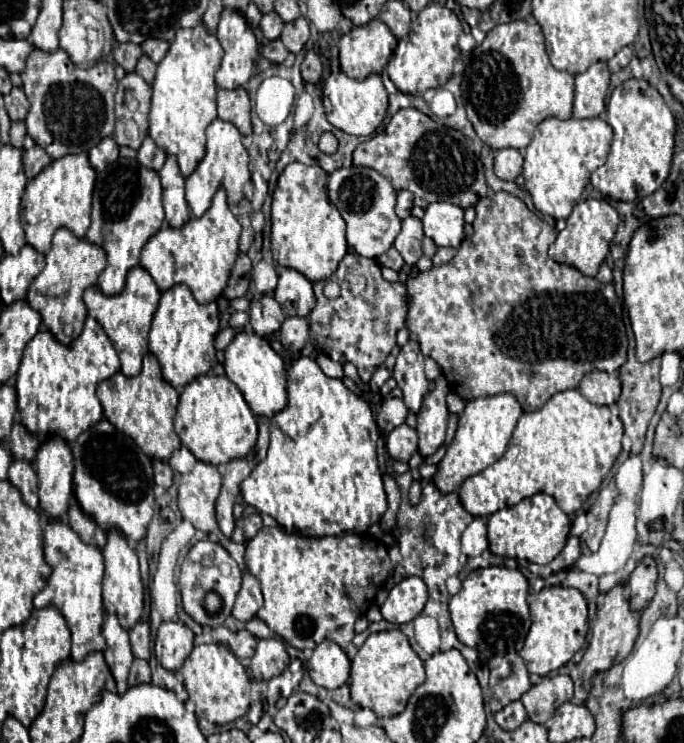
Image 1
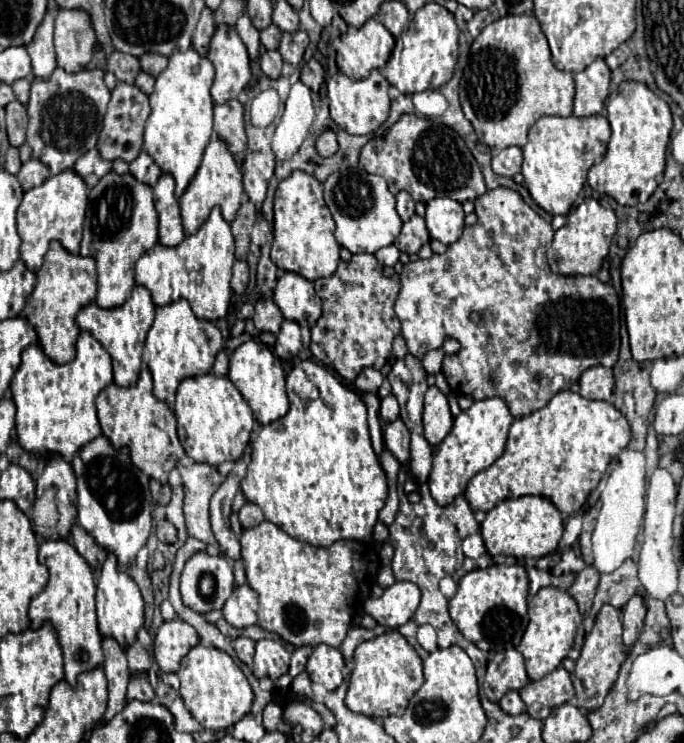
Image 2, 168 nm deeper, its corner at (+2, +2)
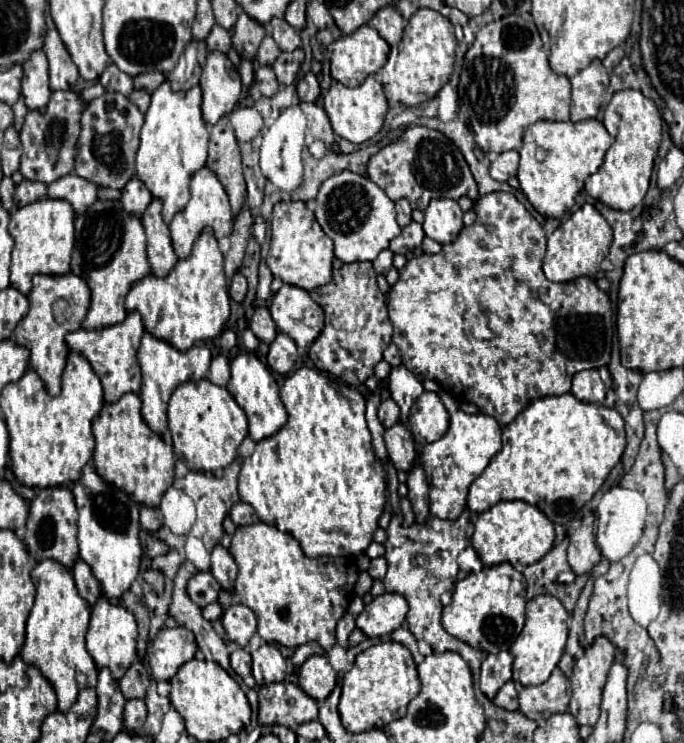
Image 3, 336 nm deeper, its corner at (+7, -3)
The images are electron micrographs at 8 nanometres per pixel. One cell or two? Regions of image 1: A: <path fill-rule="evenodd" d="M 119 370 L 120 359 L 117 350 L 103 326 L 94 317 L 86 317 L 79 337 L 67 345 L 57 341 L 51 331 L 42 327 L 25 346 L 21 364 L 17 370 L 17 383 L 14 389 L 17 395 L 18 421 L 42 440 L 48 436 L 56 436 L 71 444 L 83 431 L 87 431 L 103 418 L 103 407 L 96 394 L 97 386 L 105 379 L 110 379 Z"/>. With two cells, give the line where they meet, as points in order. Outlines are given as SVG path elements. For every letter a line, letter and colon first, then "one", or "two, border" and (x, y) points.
A: one

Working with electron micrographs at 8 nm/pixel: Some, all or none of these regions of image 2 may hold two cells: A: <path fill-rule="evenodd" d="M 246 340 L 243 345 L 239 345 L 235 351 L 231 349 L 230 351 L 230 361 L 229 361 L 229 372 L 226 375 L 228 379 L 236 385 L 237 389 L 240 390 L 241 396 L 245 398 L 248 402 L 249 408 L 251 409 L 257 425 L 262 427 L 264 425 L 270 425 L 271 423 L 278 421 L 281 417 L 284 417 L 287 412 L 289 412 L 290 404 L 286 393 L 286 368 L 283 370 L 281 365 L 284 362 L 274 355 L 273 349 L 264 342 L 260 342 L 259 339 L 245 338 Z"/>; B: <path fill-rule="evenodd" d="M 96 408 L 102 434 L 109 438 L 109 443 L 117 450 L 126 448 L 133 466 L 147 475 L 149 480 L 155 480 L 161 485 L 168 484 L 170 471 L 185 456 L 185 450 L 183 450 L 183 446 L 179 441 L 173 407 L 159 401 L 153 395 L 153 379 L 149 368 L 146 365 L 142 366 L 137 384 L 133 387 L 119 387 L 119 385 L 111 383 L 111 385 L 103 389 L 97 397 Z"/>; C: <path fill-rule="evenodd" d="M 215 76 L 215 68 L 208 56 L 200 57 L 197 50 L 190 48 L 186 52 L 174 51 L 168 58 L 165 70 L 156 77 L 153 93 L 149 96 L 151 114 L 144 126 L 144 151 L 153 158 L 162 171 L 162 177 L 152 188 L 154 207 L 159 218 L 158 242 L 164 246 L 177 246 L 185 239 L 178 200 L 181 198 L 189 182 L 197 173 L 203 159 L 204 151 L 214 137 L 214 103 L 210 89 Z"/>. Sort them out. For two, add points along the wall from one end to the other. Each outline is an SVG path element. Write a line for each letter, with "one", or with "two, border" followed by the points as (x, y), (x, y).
A: one
B: one
C: two, border (162, 174), (167, 173), (172, 177), (174, 181), (173, 193), (178, 199)

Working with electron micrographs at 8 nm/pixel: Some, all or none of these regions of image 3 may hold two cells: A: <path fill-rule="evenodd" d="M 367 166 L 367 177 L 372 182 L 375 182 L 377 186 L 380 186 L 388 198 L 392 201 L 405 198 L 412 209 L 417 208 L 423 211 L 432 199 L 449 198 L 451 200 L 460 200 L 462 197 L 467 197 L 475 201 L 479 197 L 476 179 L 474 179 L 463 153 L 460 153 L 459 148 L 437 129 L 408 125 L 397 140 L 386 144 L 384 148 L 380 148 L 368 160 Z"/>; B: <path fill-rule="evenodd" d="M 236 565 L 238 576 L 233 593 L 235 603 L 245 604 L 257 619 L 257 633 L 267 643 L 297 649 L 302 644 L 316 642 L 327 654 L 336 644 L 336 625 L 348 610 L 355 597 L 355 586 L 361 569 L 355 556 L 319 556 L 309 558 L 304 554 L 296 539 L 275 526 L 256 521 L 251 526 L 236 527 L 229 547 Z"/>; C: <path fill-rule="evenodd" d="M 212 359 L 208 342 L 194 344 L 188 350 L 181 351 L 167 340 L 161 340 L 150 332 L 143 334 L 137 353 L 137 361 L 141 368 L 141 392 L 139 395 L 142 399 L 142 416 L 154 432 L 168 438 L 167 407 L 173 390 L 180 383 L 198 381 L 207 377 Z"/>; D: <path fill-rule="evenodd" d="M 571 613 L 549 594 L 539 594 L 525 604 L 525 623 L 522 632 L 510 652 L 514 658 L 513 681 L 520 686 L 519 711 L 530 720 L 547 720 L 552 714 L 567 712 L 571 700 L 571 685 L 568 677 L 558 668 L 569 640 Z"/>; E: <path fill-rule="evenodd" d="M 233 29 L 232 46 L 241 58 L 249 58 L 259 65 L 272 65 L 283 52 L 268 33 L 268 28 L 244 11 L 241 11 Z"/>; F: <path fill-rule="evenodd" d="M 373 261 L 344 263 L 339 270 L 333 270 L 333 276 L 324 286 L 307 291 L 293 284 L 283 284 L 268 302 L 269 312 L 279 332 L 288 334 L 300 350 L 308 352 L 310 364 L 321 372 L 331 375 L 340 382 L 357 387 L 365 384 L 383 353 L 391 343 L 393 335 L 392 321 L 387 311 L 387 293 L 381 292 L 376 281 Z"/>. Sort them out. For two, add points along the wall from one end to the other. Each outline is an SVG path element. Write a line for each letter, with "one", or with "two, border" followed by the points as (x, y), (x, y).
A: one
B: one
C: one
D: two, border (556, 666), (551, 671), (551, 674), (541, 683), (525, 685), (520, 688)
E: two, border (267, 32), (257, 47), (254, 57), (255, 61)
F: two, border (309, 291), (309, 295), (323, 311), (324, 323), (323, 328), (305, 350)

